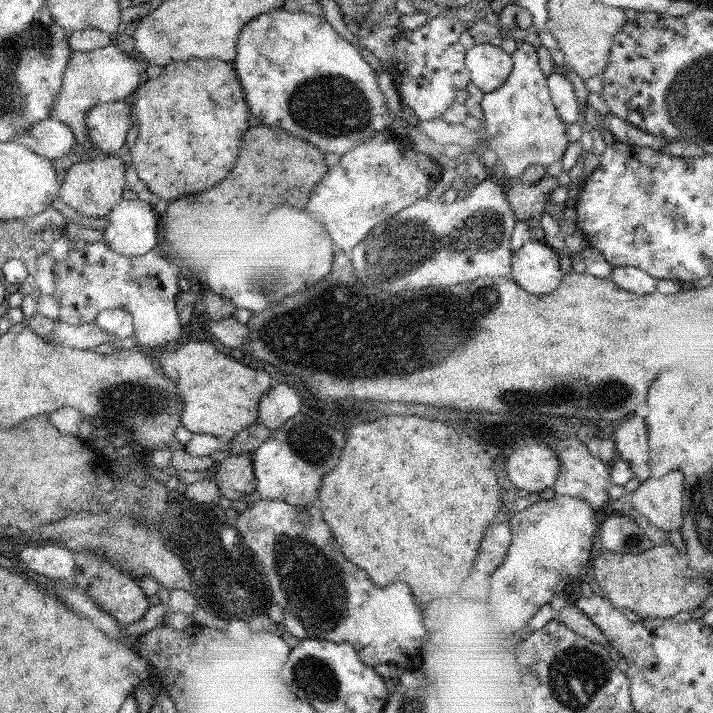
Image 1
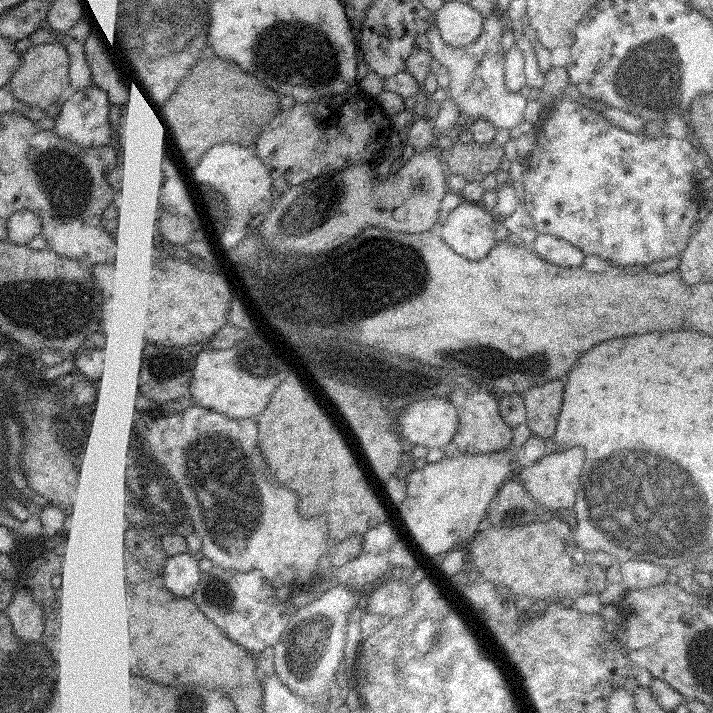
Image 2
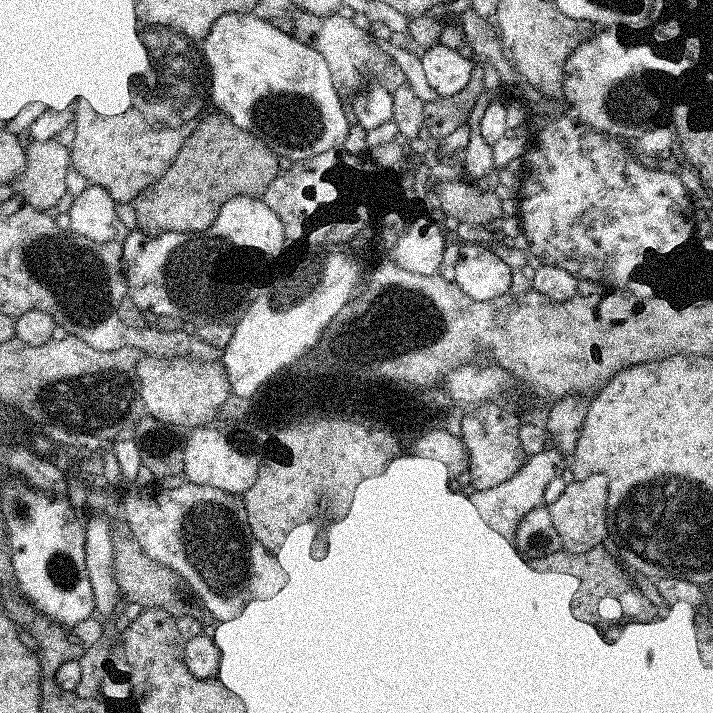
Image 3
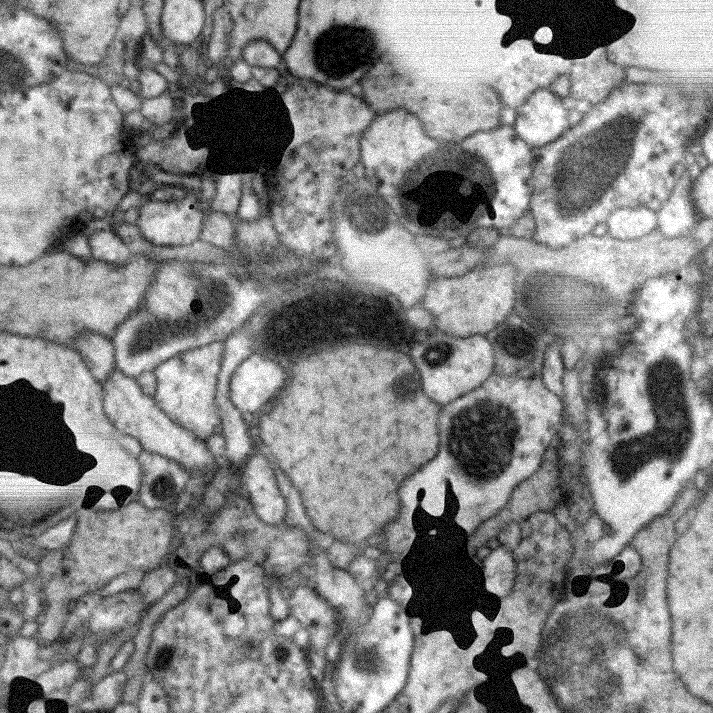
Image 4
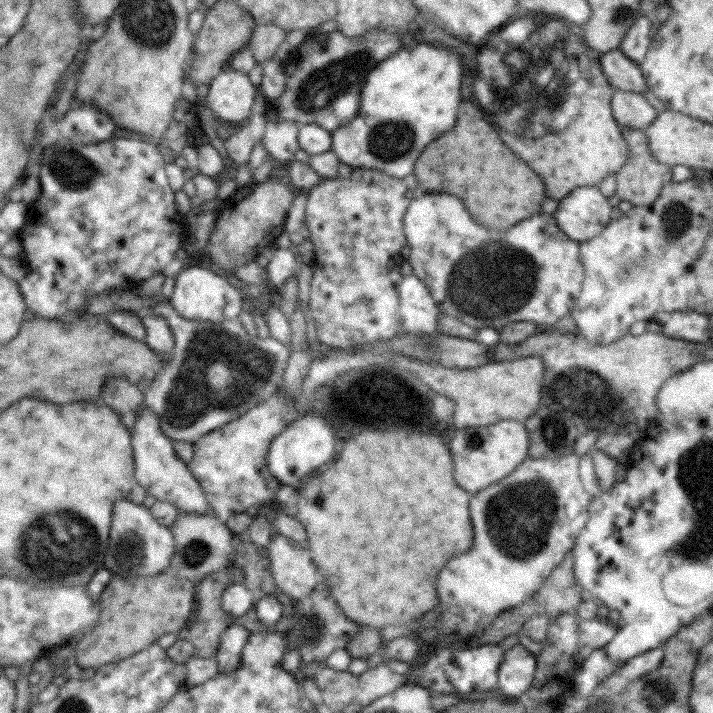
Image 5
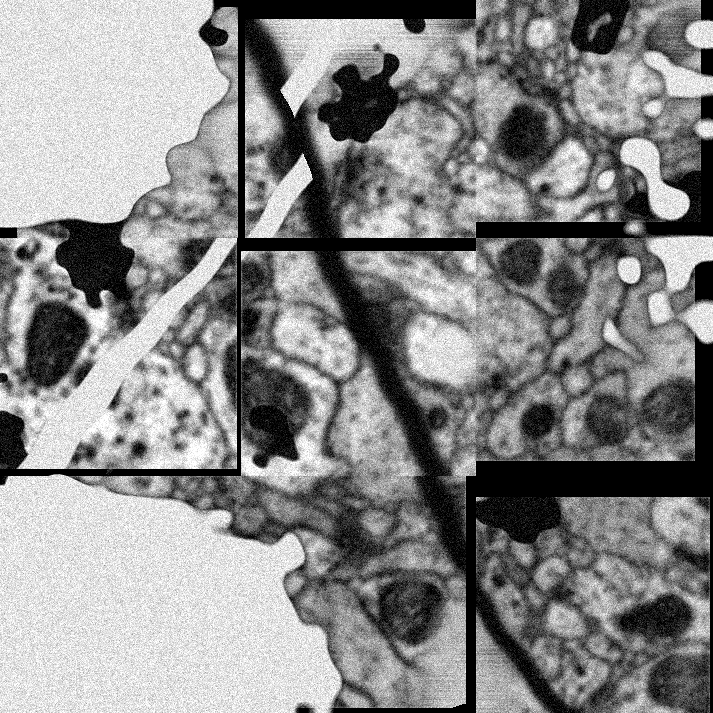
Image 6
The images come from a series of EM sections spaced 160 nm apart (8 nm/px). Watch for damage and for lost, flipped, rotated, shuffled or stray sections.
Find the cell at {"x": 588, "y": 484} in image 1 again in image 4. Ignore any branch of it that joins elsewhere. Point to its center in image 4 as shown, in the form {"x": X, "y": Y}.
{"x": 184, "y": 392}

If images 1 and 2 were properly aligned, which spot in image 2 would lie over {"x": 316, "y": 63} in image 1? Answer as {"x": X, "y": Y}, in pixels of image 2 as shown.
{"x": 283, "y": 1}

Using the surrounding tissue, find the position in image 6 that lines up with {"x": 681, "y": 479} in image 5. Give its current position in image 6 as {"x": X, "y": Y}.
{"x": 81, "y": 348}

